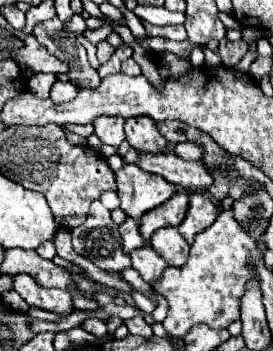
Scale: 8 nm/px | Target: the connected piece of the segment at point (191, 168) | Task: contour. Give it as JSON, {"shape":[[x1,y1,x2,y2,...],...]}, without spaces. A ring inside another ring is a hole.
{"shape":[[159,152,159,154,139,154,139,166,147,172,163,176,171,184,181,184,189,190,207,192,209,184,213,184,211,172,207,172,201,160,185,162,173,152]]}

